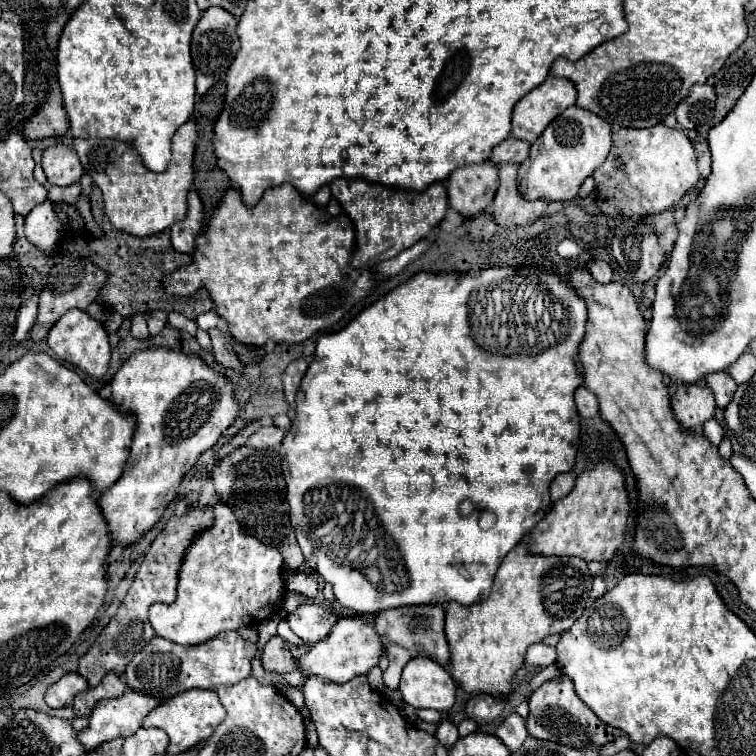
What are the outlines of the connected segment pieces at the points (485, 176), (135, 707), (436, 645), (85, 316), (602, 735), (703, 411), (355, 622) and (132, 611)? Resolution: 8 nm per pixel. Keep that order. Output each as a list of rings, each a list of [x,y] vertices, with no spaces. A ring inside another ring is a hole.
[[[491,161],[455,169],[447,179],[449,205],[465,217],[475,217],[489,207],[497,193],[499,167]]]
[[[127,689],[117,699],[99,701],[89,717],[87,729],[79,733],[79,741],[85,751],[91,751],[95,749],[95,745],[101,745],[105,741],[129,737],[141,727],[143,717],[157,705],[159,699],[145,697],[131,689]]]
[[[409,605],[409,607],[387,609],[387,657],[389,657],[389,667],[383,673],[385,689],[399,687],[399,675],[411,657],[429,657],[447,669],[451,663],[451,653],[445,637],[443,605]]]
[[[71,309],[67,311],[49,331],[47,337],[49,347],[55,351],[55,355],[75,367],[79,367],[81,371],[85,371],[87,375],[91,375],[93,379],[101,379],[107,371],[109,359],[111,359],[111,347],[109,347],[109,335],[103,327],[101,321],[93,319],[89,313],[81,311],[81,309]]]
[[[559,675],[557,679],[545,681],[537,691],[533,691],[533,695],[529,699],[527,729],[529,729],[529,735],[533,735],[537,739],[555,741],[555,743],[575,747],[575,749],[579,749],[583,745],[603,747],[603,745],[615,741],[617,737],[625,735],[621,729],[615,729],[615,727],[599,721],[599,717],[595,717],[595,713],[591,713],[591,709],[587,709],[587,705],[583,705],[583,701],[579,701],[579,697],[571,685],[571,679],[567,675]]]
[[[705,383],[679,385],[671,397],[671,409],[685,429],[697,429],[715,415],[715,399]]]
[[[341,617],[333,627],[327,639],[313,643],[309,651],[297,661],[297,667],[307,677],[321,677],[331,683],[347,683],[357,675],[365,675],[371,667],[379,663],[379,655],[383,653],[383,645],[373,625],[359,617]]]
[[[197,509],[189,515],[181,517],[171,517],[165,525],[165,529],[157,535],[153,545],[149,547],[147,555],[143,557],[139,571],[135,575],[135,581],[125,595],[119,611],[111,619],[109,624],[103,629],[101,635],[94,642],[91,649],[79,659],[79,673],[89,681],[89,687],[99,685],[99,681],[107,673],[117,673],[121,675],[127,667],[127,661],[155,635],[149,619],[147,619],[147,609],[153,603],[173,603],[175,601],[175,591],[177,591],[177,573],[179,573],[179,563],[183,559],[183,553],[191,539],[205,527],[213,523],[211,511],[207,509]]]

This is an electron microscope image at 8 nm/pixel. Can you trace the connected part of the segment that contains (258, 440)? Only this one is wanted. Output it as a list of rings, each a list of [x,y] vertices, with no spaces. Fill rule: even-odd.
[[[271,425],[271,427],[261,427],[257,433],[253,433],[253,435],[249,437],[249,447],[253,447],[253,449],[279,447],[281,441],[283,441],[283,437],[285,437],[285,433],[283,433],[279,427],[275,427],[275,425]]]

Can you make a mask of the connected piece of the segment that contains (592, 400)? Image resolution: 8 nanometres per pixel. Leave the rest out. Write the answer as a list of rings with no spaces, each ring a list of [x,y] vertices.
[[[583,385],[575,391],[575,405],[577,405],[577,411],[579,411],[581,417],[595,417],[599,413],[599,405],[597,405],[595,393],[591,393]]]

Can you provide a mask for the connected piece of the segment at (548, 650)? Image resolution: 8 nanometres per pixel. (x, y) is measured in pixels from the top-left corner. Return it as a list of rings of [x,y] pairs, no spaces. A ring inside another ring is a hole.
[[[535,643],[535,645],[529,645],[523,667],[547,667],[553,663],[555,663],[555,649],[545,643]]]

